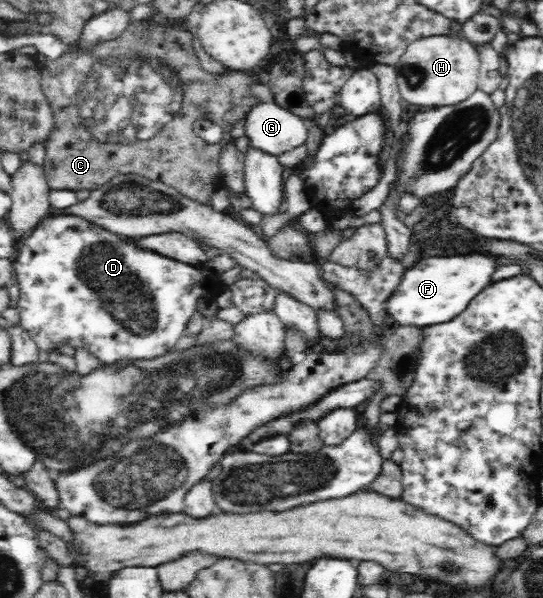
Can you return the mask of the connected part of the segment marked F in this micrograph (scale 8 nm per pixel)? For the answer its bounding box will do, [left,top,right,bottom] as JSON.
[382,254,496,328]

